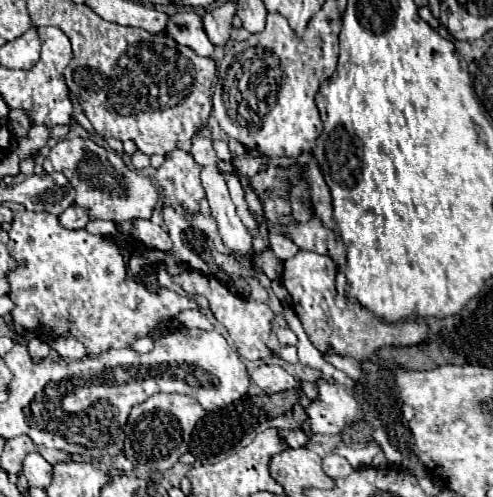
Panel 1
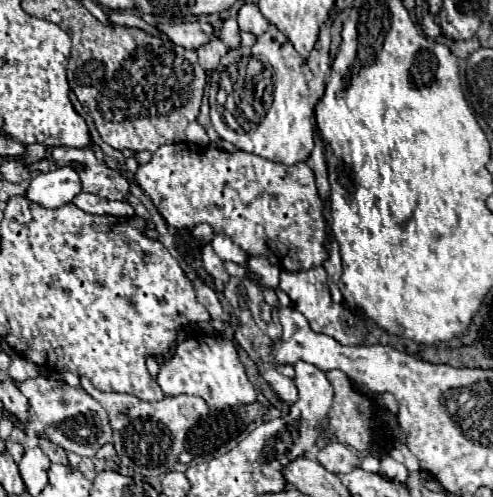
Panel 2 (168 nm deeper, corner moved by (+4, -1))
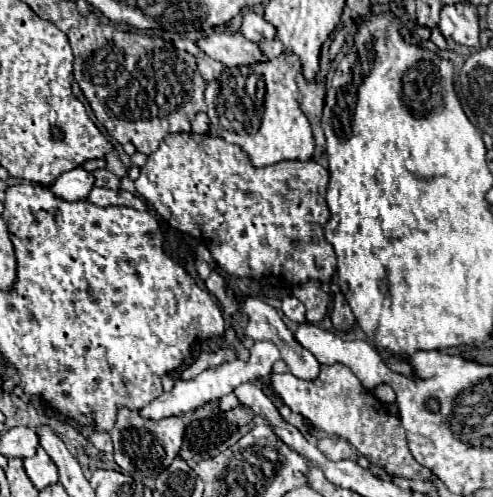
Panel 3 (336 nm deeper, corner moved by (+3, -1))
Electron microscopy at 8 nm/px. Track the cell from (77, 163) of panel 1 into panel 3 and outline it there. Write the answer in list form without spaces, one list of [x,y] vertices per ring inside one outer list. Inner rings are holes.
[[[98,168],[92,172],[94,176],[94,186],[98,188],[110,188],[110,190],[120,190],[120,178],[116,174],[112,174],[106,168]]]

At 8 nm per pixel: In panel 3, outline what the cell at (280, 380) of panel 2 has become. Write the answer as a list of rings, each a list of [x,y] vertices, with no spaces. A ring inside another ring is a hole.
[[[334,364],[320,367],[320,374],[314,382],[304,382],[292,374],[270,374],[270,384],[292,412],[302,414],[328,436],[346,438],[374,466],[410,480],[434,480],[434,476],[412,458],[400,420],[386,412],[382,402],[360,384],[348,366]]]

